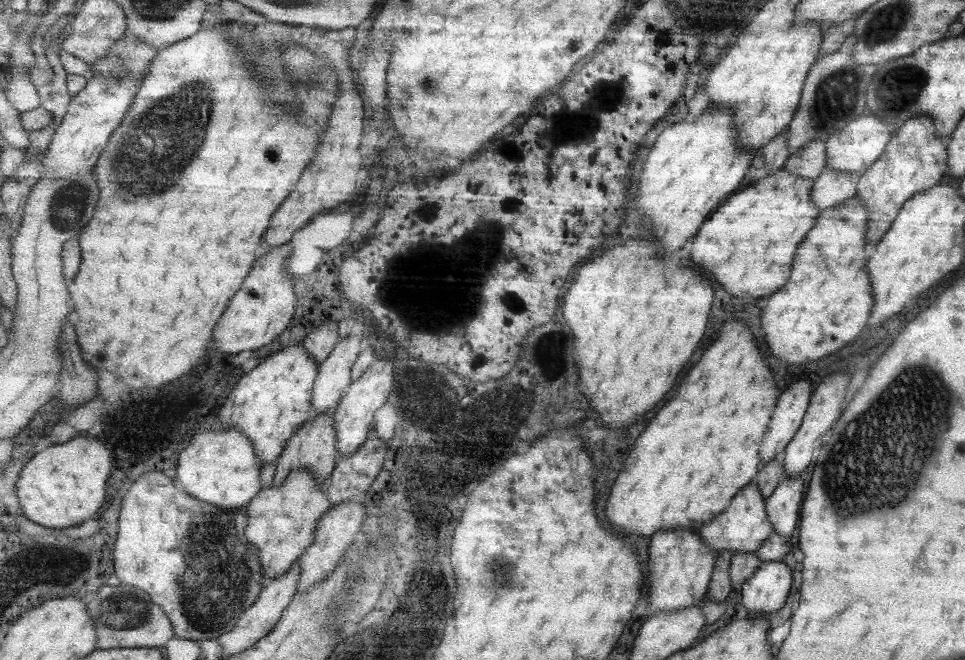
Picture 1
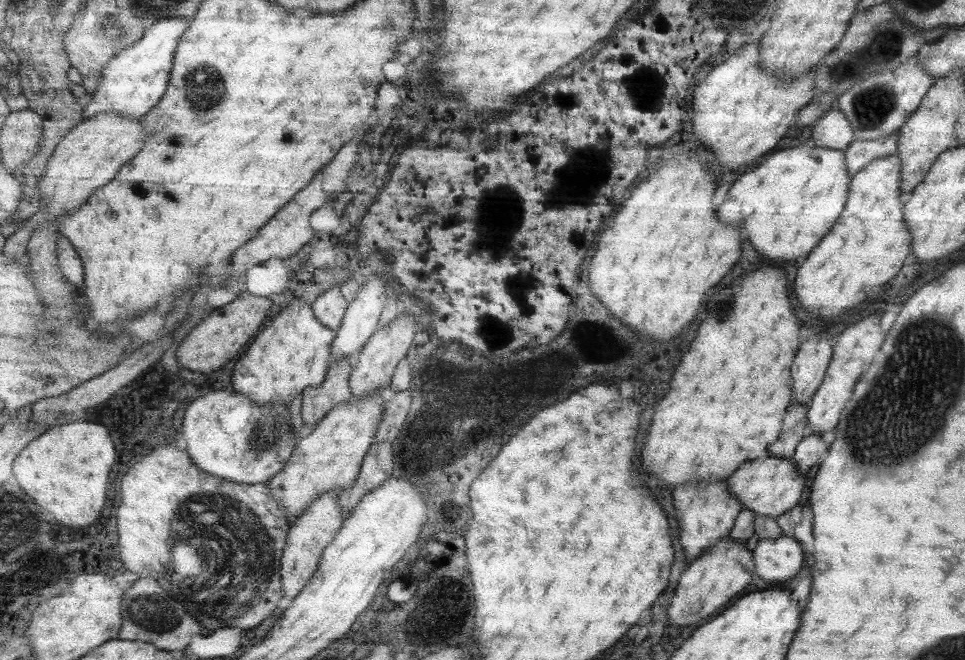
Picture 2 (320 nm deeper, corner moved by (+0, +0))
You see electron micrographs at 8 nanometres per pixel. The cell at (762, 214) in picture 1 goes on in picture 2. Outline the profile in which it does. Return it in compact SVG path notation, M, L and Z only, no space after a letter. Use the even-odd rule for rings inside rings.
M809 141L775 151L751 172L741 174L733 188L729 188L723 204L717 208L717 218L719 222L739 226L741 234L745 230L745 240L749 240L749 244L771 262L779 264L795 260L797 256L807 254L828 233L847 204L851 178L844 160L844 151L818 147Z

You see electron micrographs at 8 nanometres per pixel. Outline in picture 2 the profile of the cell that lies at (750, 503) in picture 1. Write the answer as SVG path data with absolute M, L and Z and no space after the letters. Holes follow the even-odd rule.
M768 455L765 458L745 461L725 479L728 493L737 498L742 509L752 510L754 516L761 515L775 519L799 502L799 494L803 488L801 478L803 477L791 459L773 458Z

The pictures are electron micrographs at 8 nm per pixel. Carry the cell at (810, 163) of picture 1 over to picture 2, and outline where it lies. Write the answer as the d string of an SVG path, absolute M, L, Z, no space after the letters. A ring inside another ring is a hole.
M835 109L823 113L812 125L808 141L815 146L844 151L854 140L853 129L845 115Z

